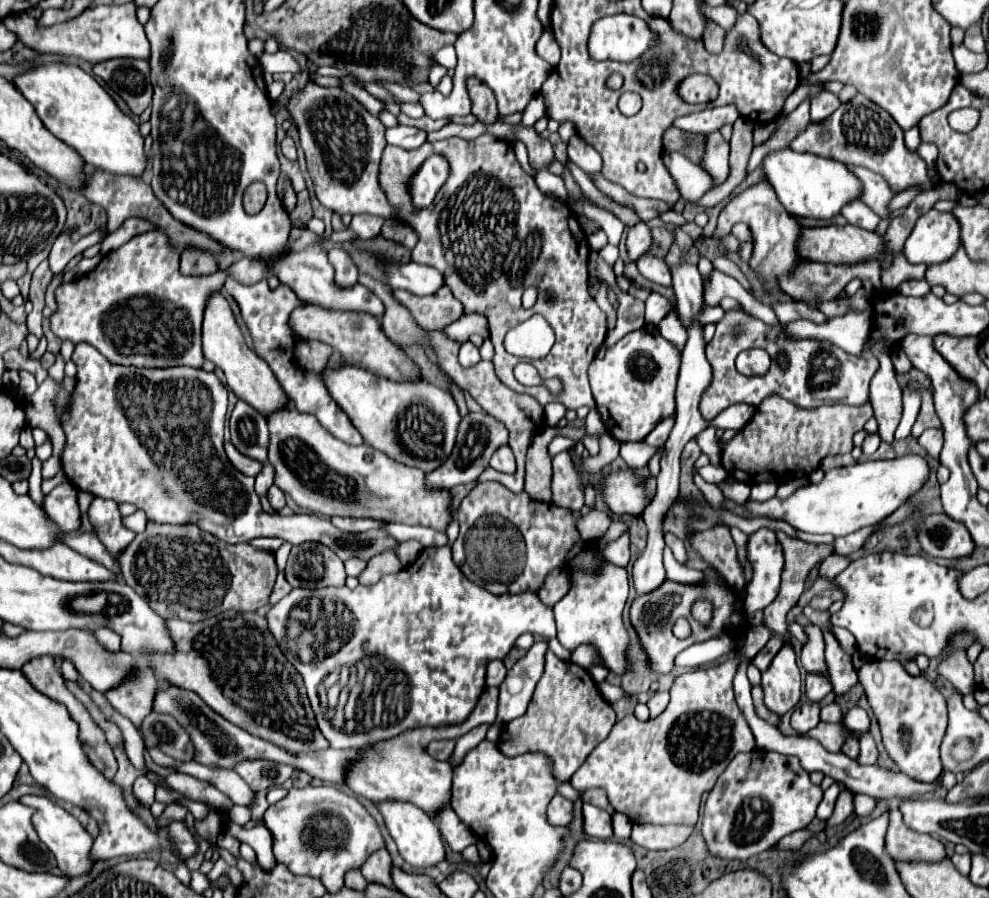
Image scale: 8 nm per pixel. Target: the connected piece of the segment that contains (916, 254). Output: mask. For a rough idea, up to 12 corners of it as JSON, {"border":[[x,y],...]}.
{"border":[[930,209],[904,243],[910,263],[944,263],[962,247],[952,211]]}

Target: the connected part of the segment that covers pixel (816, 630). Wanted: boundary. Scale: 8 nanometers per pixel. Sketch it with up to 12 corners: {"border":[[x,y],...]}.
{"border":[[806,627],[800,653],[808,673],[828,677],[820,627]]}

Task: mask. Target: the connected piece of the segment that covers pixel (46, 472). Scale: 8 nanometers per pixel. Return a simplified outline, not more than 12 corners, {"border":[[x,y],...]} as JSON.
{"border":[[50,457],[42,463],[42,477],[54,477],[60,461]]}

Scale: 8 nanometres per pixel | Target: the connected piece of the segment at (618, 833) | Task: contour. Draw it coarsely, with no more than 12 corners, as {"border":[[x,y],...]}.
{"border":[[622,813],[612,815],[614,839],[628,841],[632,823]]}

